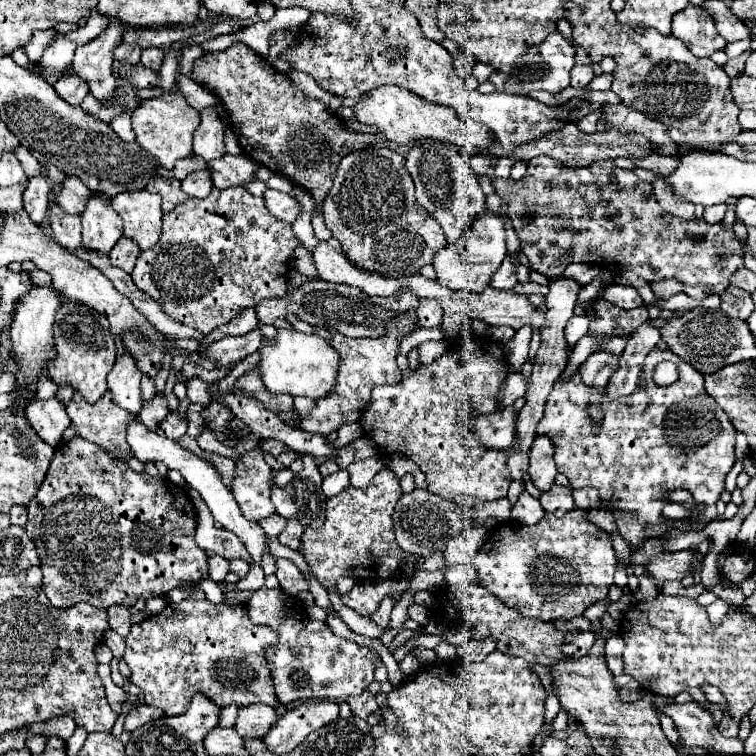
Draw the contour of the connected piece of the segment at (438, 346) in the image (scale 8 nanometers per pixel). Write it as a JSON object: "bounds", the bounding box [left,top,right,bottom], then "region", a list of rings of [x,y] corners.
{"bounds":[418,341,446,365],"region":[[[426,341],[422,345],[418,345],[418,353],[420,353],[420,365],[428,365],[430,361],[438,359],[442,353],[446,351],[444,341]]]}

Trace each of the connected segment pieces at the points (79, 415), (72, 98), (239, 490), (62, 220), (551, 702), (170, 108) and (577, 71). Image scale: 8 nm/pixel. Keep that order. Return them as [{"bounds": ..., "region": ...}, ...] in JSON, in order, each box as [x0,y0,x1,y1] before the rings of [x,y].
[{"bounds":[66,391,134,461],"region":[[[106,391],[104,397],[100,401],[96,401],[94,405],[90,405],[80,393],[74,393],[74,397],[66,405],[66,413],[68,413],[68,417],[72,421],[72,427],[76,429],[76,435],[78,437],[92,441],[94,445],[98,445],[100,449],[104,449],[110,457],[114,457],[116,461],[122,461],[124,457],[132,457],[130,447],[126,443],[126,427],[128,427],[130,419],[134,419],[134,415],[132,413],[126,413],[120,407],[116,407],[112,403],[110,391]]]},{"bounds":[54,71,88,105],"region":[[[74,71],[64,73],[64,75],[54,83],[54,89],[56,89],[58,95],[60,95],[66,103],[70,103],[70,105],[80,105],[82,99],[88,95],[86,81],[82,81]]]},{"bounds":[232,449,274,521],"region":[[[252,449],[250,453],[242,455],[240,461],[236,461],[232,493],[246,519],[258,521],[274,513],[274,505],[270,501],[270,485],[272,469],[262,459],[260,449]]]},{"bounds":[50,205,80,251],"region":[[[58,205],[50,207],[50,227],[56,243],[74,251],[80,247],[80,215],[64,213]]]},{"bounds":[546,693,562,723],"region":[[[546,693],[546,723],[552,723],[552,719],[556,717],[556,713],[562,709],[556,693]]]},{"bounds":[132,93,200,169],"region":[[[162,93],[154,99],[144,99],[140,107],[132,113],[132,129],[138,137],[138,143],[142,149],[146,149],[152,157],[160,161],[162,167],[172,169],[174,163],[182,157],[190,157],[192,151],[192,137],[194,131],[200,125],[200,115],[194,107],[188,105],[188,101],[182,97],[182,93]]]},{"bounds":[570,65,594,89],"region":[[[576,65],[570,73],[572,81],[570,81],[570,87],[574,89],[584,89],[592,79],[594,79],[594,71],[590,65]]]}]

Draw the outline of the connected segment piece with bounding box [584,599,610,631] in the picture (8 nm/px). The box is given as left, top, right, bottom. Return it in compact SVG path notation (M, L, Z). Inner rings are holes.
M602 599L602 601L598 601L598 603L590 605L590 607L584 611L584 617L588 617L588 619L592 621L592 625L594 625L594 629L596 629L596 631L600 631L598 621L600 621L600 617L608 611L608 605L610 605L610 599Z

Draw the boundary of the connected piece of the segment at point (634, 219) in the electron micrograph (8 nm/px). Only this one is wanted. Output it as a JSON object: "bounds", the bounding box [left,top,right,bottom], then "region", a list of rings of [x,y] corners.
{"bounds":[492,155,742,299],"region":[[[538,155],[538,157],[534,157],[534,159],[530,159],[528,161],[528,171],[526,171],[526,175],[522,177],[522,179],[518,179],[518,181],[514,181],[514,179],[492,179],[492,185],[494,185],[494,189],[496,189],[496,193],[504,199],[504,197],[508,197],[508,217],[512,219],[512,225],[514,225],[514,229],[516,229],[516,235],[520,237],[520,247],[522,247],[522,253],[528,257],[528,261],[530,261],[530,269],[534,271],[540,271],[540,273],[544,273],[544,275],[548,275],[548,277],[556,277],[556,275],[560,275],[564,269],[566,269],[566,265],[570,265],[570,263],[594,263],[594,265],[598,265],[598,267],[602,267],[602,269],[612,269],[612,265],[618,265],[618,267],[622,267],[622,269],[632,269],[636,275],[640,275],[642,279],[646,279],[648,283],[652,283],[652,281],[660,281],[660,279],[666,279],[666,277],[674,277],[674,279],[678,279],[678,281],[682,281],[684,283],[684,293],[686,295],[690,295],[692,299],[706,299],[708,295],[722,295],[728,287],[730,287],[730,277],[736,273],[736,269],[738,267],[742,267],[742,245],[740,245],[740,241],[736,239],[736,235],[734,235],[734,231],[732,229],[724,229],[720,223],[718,225],[708,225],[706,221],[698,221],[698,219],[690,219],[690,221],[686,221],[686,219],[680,219],[680,217],[674,217],[674,215],[670,215],[670,213],[666,213],[660,205],[658,205],[658,201],[656,201],[656,197],[654,197],[654,193],[652,193],[652,187],[650,187],[650,183],[646,183],[646,181],[642,181],[642,179],[638,179],[636,175],[634,175],[634,171],[630,171],[630,169],[618,169],[612,161],[598,161],[598,163],[592,163],[592,165],[588,165],[588,167],[566,167],[562,161],[558,161],[558,159],[552,159],[552,157],[546,157],[546,155]]]}

